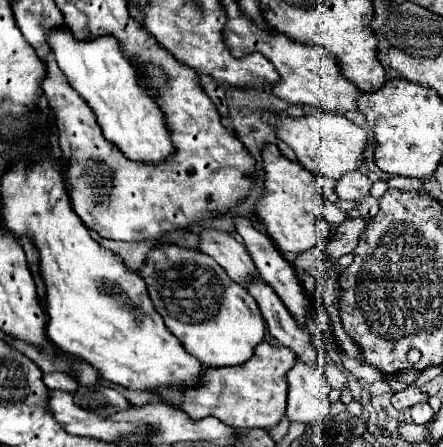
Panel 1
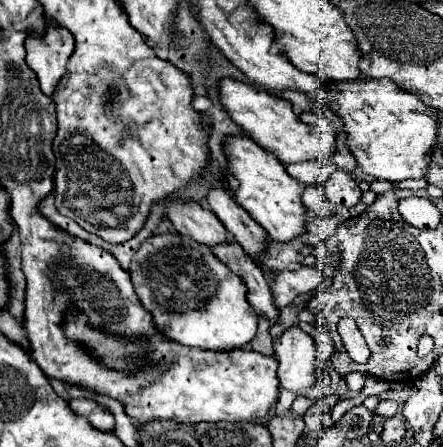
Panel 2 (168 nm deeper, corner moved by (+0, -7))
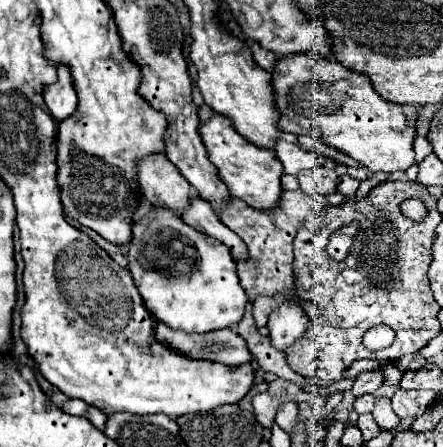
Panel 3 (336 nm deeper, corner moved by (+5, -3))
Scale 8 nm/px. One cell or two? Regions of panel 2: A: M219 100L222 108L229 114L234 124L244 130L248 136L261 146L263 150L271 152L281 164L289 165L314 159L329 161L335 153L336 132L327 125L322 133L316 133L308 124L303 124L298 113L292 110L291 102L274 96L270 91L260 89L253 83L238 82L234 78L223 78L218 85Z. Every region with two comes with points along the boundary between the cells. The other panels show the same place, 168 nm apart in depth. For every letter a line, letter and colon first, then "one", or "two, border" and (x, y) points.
A: one

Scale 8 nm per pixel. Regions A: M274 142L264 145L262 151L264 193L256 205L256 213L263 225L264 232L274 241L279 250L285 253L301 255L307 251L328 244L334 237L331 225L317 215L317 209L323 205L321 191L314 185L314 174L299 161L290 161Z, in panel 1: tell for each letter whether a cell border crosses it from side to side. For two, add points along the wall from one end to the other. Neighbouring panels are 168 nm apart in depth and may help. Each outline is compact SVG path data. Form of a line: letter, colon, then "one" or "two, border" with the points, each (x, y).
A: one

